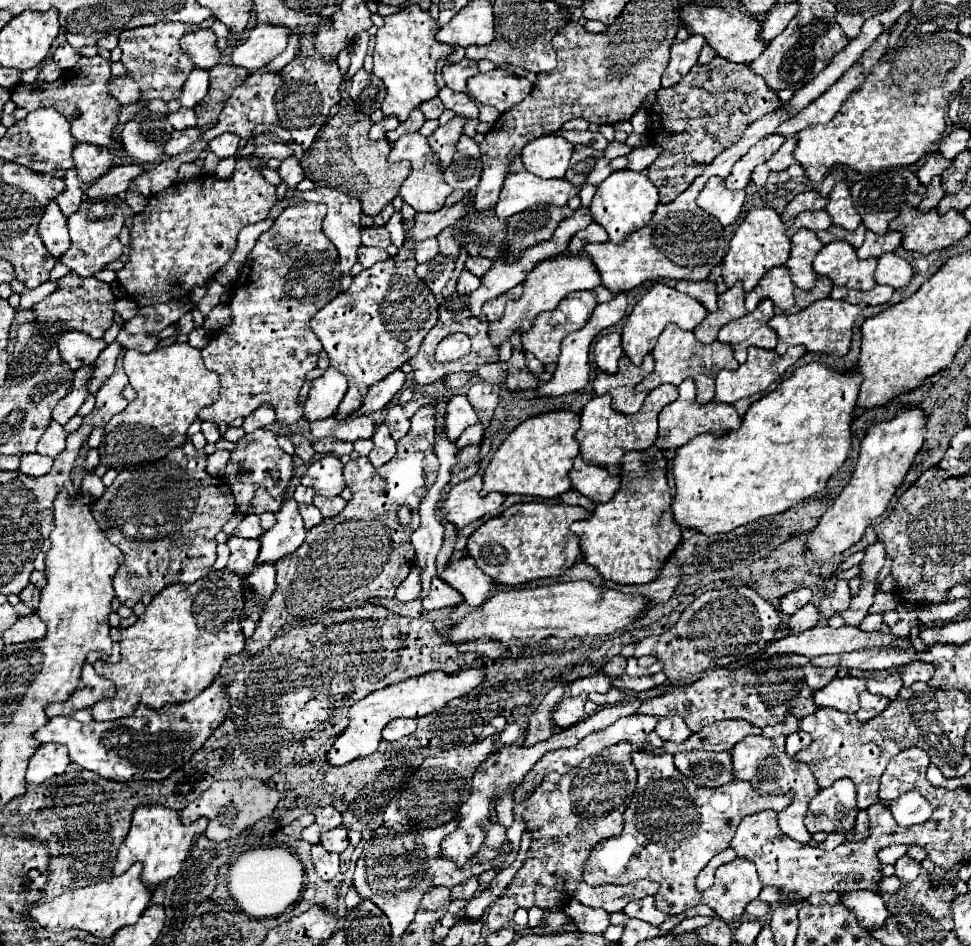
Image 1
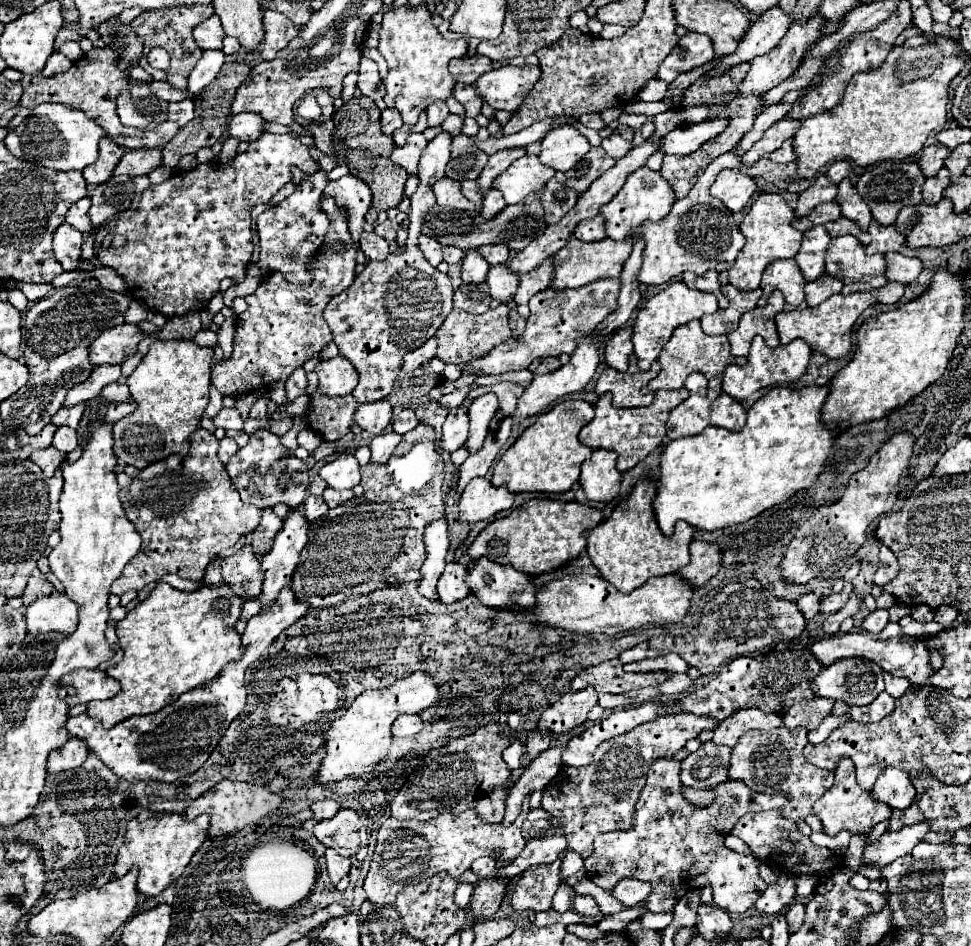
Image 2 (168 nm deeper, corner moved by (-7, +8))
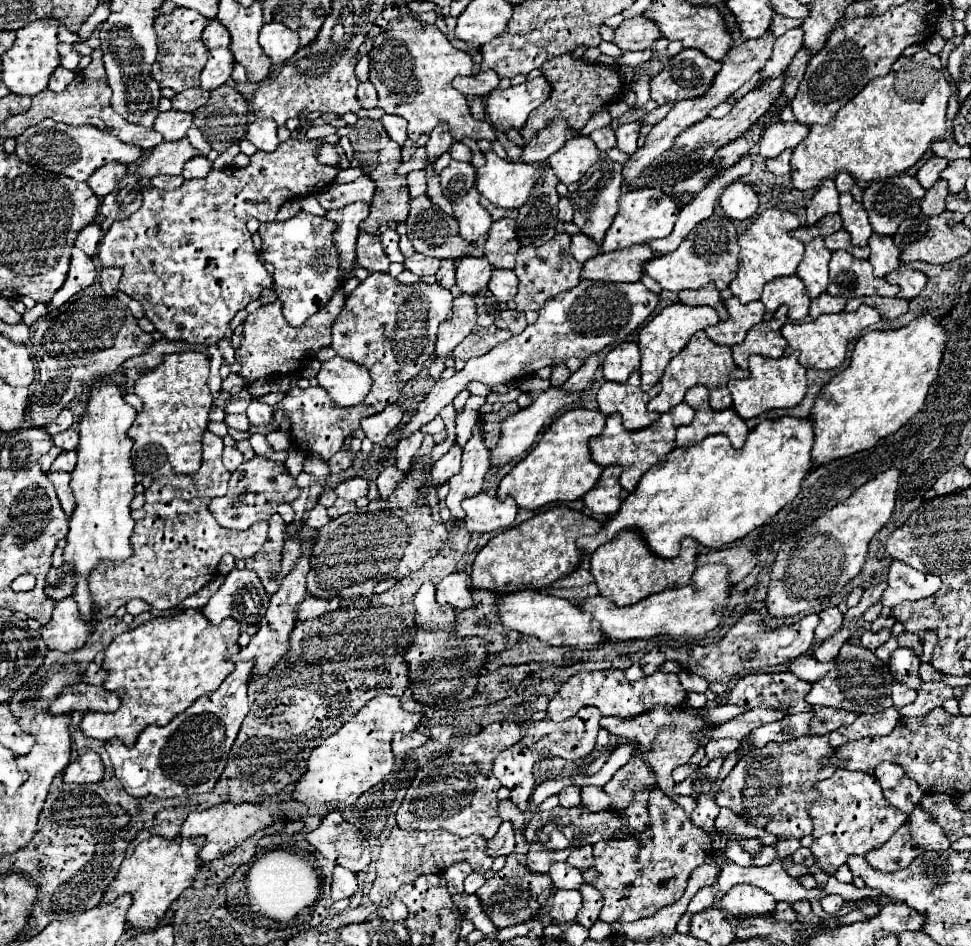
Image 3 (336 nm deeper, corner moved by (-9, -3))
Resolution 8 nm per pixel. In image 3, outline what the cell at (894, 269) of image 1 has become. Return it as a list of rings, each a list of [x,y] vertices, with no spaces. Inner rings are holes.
[[[900,265],[896,271],[888,273],[886,279],[888,279],[890,283],[896,283],[896,285],[900,287],[898,297],[908,299],[908,301],[914,299],[914,297],[924,289],[924,285],[926,285],[924,273],[914,271],[914,269],[908,269],[908,267],[904,267],[904,265]]]

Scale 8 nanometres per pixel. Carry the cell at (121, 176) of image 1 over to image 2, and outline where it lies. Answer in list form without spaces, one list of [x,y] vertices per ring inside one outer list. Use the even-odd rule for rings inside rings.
[[[138,148],[126,152],[126,156],[116,166],[114,174],[128,174],[128,176],[148,174],[160,164],[162,164],[162,148]]]

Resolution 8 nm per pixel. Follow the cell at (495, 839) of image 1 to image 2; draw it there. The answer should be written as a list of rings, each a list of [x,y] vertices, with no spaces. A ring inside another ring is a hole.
[[[472,810],[462,814],[440,814],[428,822],[420,820],[396,820],[388,818],[378,830],[378,844],[374,858],[364,880],[364,890],[368,900],[378,906],[394,906],[396,894],[408,886],[418,884],[440,870],[446,870],[452,878],[458,878],[470,868],[470,864],[480,856],[490,856],[494,850],[500,850],[498,862],[512,862],[524,848],[524,838],[520,834],[522,822],[528,810],[522,810],[512,826],[486,824]]]

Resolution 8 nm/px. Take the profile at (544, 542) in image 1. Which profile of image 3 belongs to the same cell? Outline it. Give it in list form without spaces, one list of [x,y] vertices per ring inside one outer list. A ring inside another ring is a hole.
[[[560,505],[550,507],[518,527],[498,533],[478,551],[472,563],[472,587],[496,593],[548,587],[578,567],[582,559],[582,549],[576,545],[578,535],[596,535],[600,529],[602,525],[596,519],[580,511]]]

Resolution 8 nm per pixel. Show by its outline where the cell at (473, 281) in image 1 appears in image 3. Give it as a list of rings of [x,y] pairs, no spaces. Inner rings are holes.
[[[462,257],[456,267],[456,285],[468,293],[476,295],[486,289],[492,277],[492,267],[484,257]]]

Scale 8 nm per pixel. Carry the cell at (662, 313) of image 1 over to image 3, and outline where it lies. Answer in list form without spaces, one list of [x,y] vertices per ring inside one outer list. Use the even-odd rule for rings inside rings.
[[[680,301],[666,305],[642,331],[638,339],[638,347],[642,353],[642,365],[640,365],[640,375],[642,375],[642,389],[648,391],[652,385],[656,385],[662,379],[664,367],[668,361],[684,349],[688,339],[696,333],[706,329],[708,325],[716,325],[720,319],[712,307],[690,307]]]

